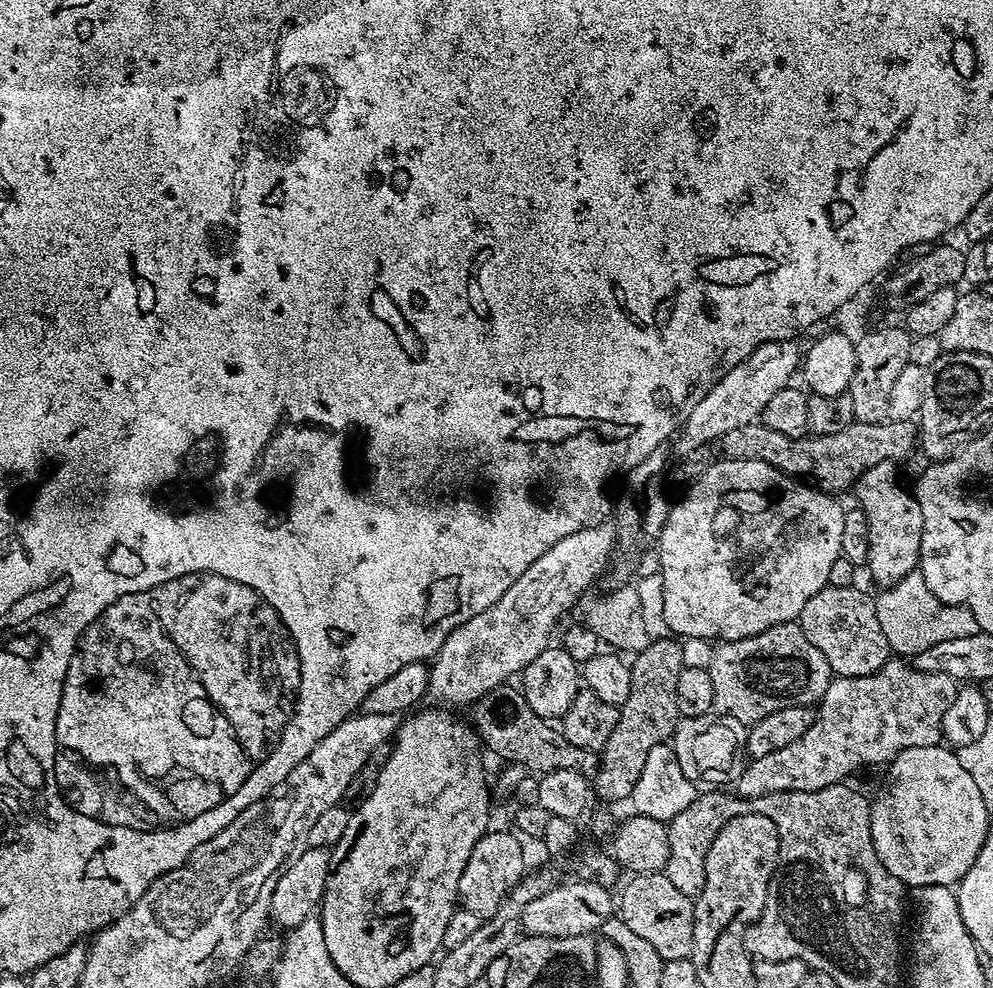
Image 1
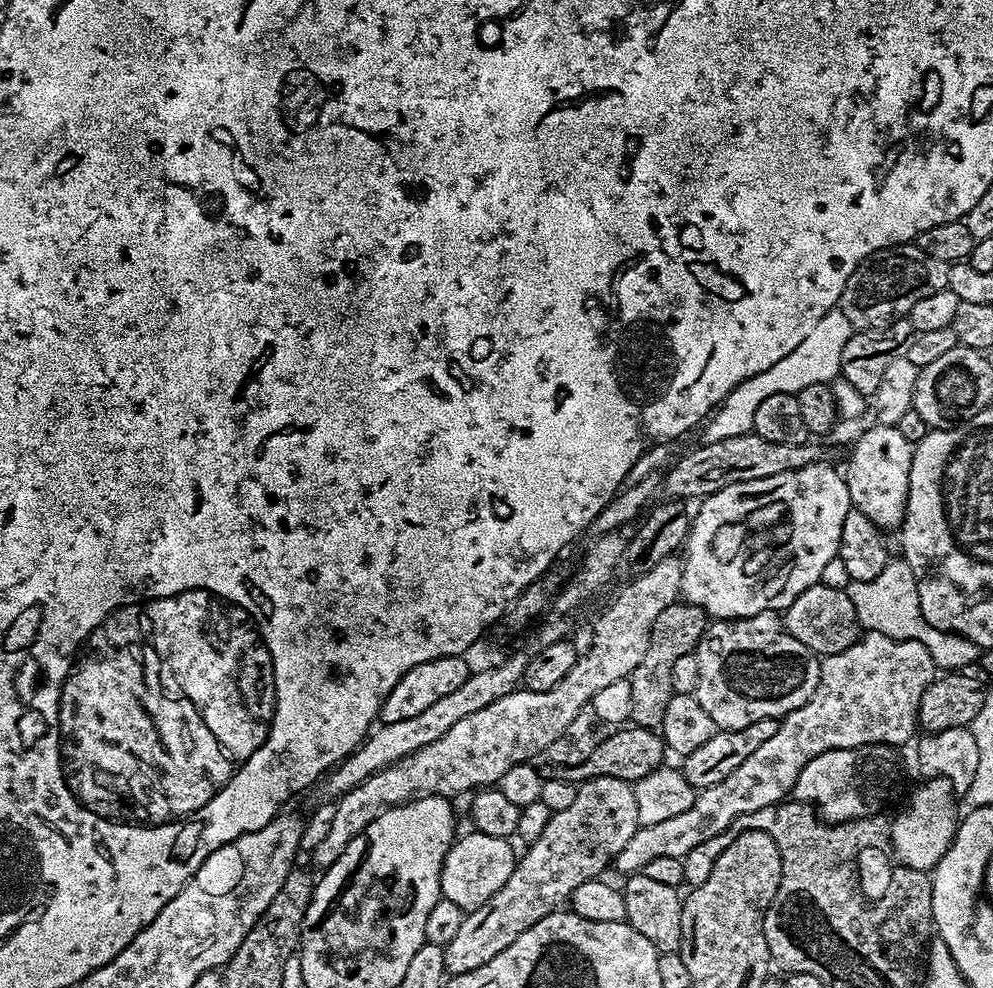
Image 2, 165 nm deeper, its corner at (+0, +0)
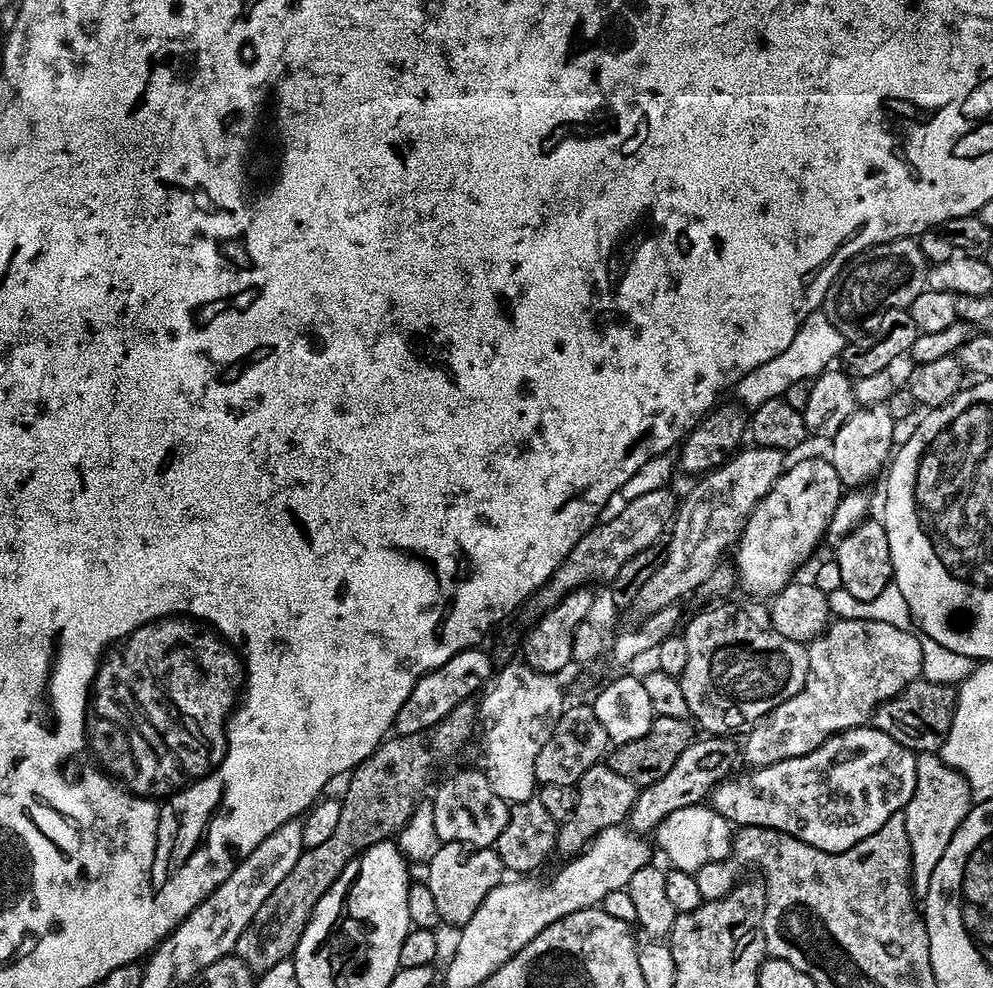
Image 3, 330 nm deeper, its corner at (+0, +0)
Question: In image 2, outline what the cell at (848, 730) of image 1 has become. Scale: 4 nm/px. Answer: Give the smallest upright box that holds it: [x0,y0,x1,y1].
[614,631,937,874]

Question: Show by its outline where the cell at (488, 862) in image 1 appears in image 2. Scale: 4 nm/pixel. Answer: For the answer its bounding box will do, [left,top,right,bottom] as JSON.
[440,830,518,913]

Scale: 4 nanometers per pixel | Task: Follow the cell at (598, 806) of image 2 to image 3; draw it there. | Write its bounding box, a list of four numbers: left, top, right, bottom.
[558,762,638,854]

